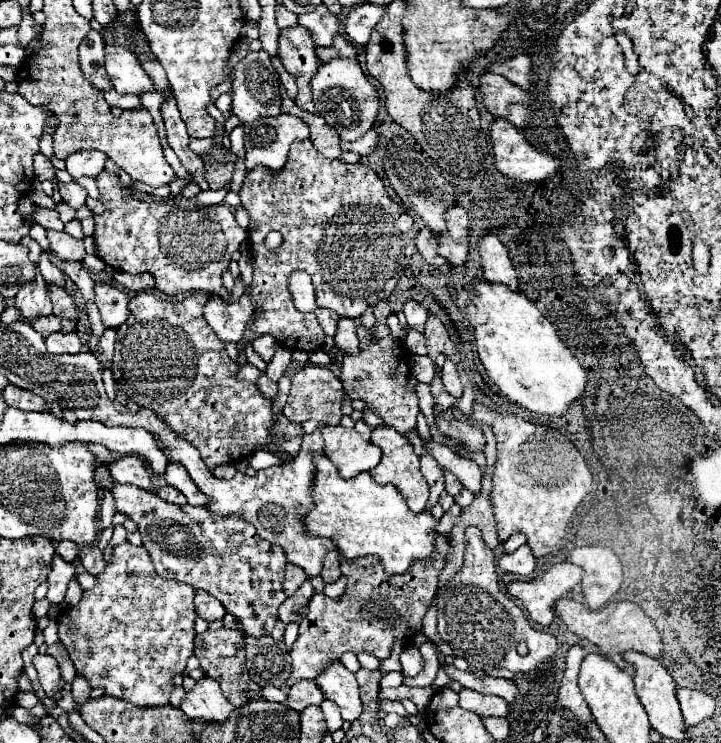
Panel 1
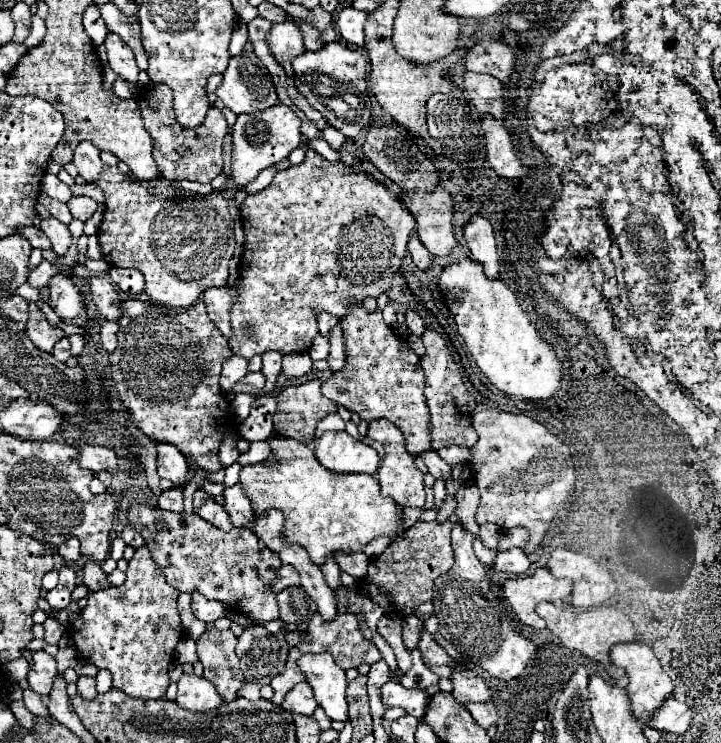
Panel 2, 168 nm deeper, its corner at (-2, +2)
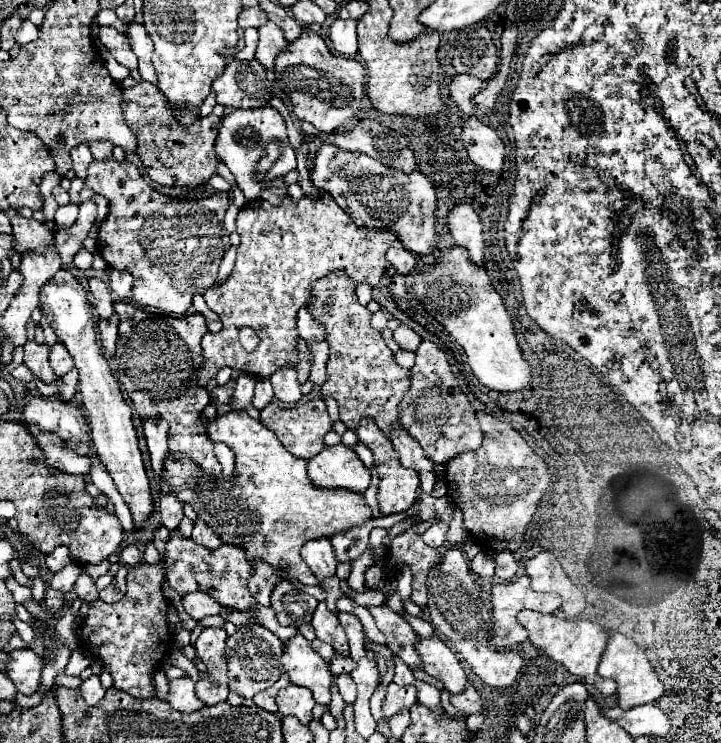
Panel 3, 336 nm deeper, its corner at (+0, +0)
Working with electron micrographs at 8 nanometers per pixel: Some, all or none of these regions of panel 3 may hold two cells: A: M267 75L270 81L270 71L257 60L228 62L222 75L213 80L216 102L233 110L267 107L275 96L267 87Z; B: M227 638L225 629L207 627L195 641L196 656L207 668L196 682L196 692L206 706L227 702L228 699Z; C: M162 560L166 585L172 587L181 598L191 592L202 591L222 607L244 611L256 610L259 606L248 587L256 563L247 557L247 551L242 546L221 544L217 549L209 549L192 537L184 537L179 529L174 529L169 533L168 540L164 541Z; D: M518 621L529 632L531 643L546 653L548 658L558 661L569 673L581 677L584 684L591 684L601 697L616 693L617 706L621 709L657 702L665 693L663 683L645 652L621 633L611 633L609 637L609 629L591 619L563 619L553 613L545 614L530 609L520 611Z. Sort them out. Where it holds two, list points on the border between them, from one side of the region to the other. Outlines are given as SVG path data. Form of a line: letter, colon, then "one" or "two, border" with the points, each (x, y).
A: one
B: one
C: one
D: two, border (609, 637), (600, 656), (597, 672), (603, 677), (609, 677), (614, 680), (616, 692)

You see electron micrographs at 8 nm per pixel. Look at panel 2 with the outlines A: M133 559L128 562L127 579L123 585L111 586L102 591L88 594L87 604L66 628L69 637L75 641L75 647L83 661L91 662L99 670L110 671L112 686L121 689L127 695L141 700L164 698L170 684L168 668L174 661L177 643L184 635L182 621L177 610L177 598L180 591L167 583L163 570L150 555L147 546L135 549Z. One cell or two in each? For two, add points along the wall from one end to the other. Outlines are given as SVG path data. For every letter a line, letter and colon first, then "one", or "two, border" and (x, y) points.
A: one

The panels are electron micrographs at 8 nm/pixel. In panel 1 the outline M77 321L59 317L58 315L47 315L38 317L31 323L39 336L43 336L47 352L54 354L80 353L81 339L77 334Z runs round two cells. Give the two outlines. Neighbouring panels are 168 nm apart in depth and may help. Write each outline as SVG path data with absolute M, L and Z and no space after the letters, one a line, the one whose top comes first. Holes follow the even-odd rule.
M52 314L38 317L31 323L31 326L32 329L39 333L39 336L47 338L53 332L77 332L77 323L75 320Z
M53 332L44 338L47 352L54 354L75 354L80 353L81 339L78 332Z

